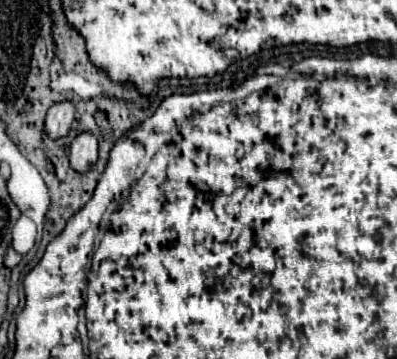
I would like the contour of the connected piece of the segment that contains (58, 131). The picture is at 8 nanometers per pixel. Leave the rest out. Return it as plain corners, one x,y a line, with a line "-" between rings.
70,101
54,103
48,109
44,131
50,139
60,139
60,137
68,135
72,121
74,121
74,105

